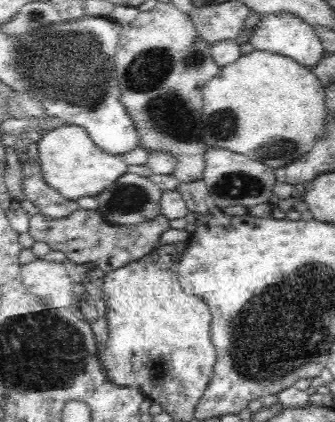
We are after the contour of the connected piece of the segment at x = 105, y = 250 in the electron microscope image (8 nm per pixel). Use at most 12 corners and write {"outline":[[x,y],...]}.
{"outline":[[98,209],[31,215],[28,233],[89,265],[85,297],[102,298],[110,272],[159,246],[161,213],[111,224]]}

